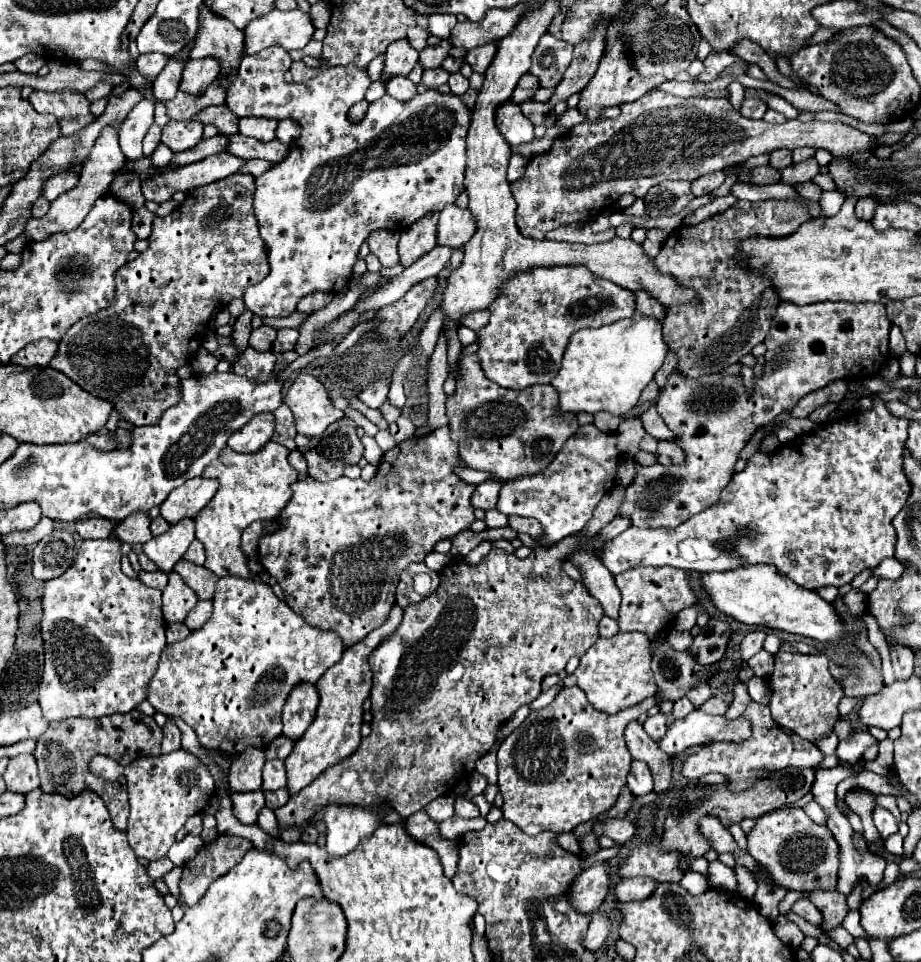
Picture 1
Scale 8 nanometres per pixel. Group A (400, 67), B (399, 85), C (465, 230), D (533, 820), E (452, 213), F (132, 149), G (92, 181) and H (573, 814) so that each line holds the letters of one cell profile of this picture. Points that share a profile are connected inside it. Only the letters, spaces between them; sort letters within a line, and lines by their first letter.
A
B
C E
D H
F
G

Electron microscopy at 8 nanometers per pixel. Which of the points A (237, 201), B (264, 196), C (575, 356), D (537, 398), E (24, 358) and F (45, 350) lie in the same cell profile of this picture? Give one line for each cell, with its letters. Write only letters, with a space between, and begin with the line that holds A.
A
B
C
D
E F

